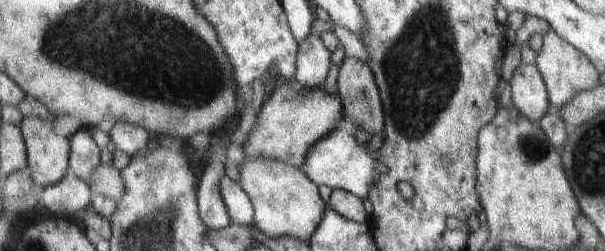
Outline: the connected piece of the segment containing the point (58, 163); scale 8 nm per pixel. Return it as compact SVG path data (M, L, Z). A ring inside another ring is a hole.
M36 114L27 116L22 124L22 129L28 148L28 167L31 168L35 182L45 188L61 182L71 168L72 139L57 134L52 115L51 118L42 118Z

